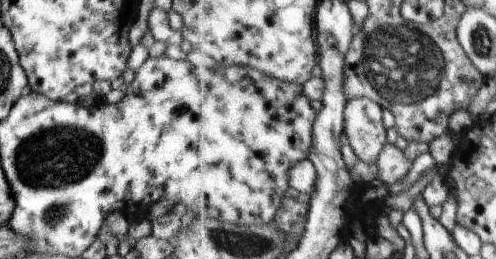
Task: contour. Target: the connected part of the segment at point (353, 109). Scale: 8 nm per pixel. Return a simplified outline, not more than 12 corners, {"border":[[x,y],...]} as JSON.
{"border":[[347,104],[344,133],[355,155],[377,164],[388,144],[384,109]]}

